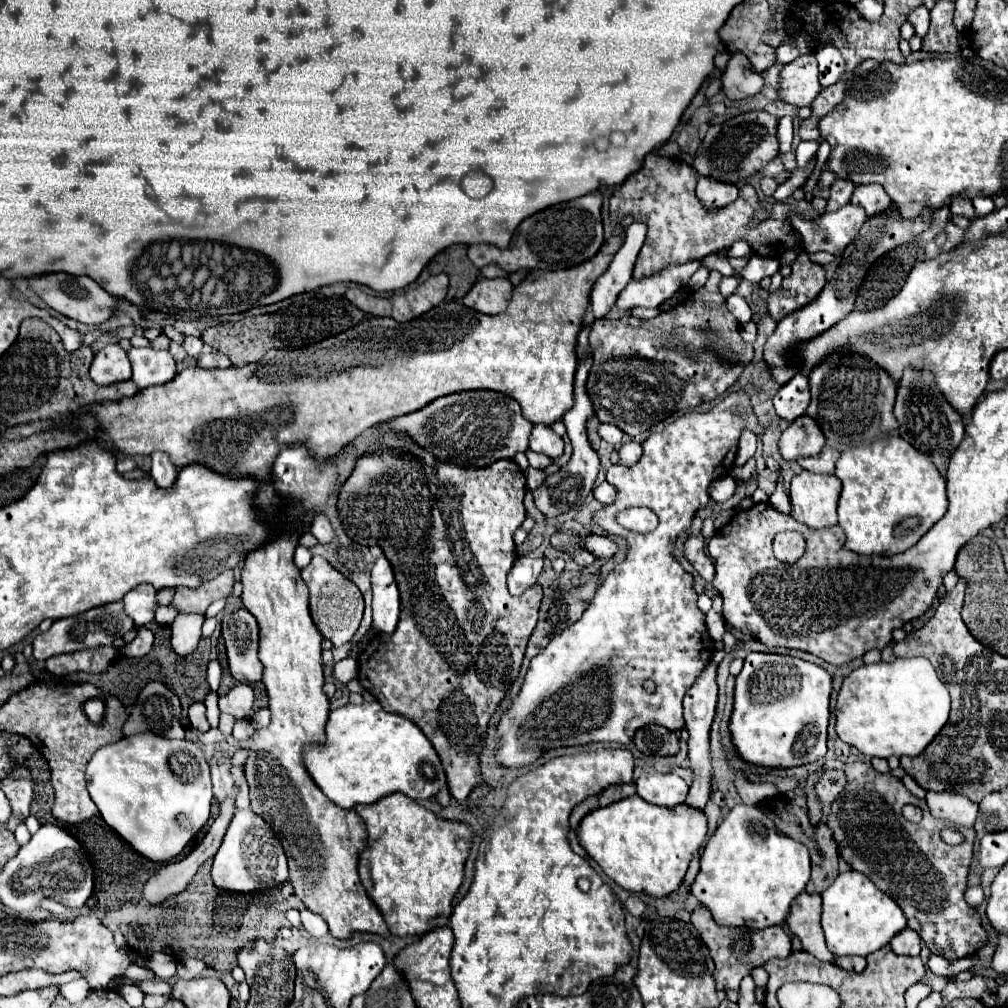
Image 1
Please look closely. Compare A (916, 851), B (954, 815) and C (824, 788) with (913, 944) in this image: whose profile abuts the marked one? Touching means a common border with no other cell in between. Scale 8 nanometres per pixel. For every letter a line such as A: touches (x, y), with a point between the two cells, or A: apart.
A: touches (916, 932)
B: apart
C: apart

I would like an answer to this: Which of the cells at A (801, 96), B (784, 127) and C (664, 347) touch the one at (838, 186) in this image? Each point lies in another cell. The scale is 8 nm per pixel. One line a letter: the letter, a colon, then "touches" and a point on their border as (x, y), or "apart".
A: apart
B: apart
C: apart

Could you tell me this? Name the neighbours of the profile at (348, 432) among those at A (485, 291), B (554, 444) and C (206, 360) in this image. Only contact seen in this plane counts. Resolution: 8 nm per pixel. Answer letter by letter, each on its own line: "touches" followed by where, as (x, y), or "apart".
A: touches (486, 313)
B: touches (542, 424)
C: touches (213, 368)

